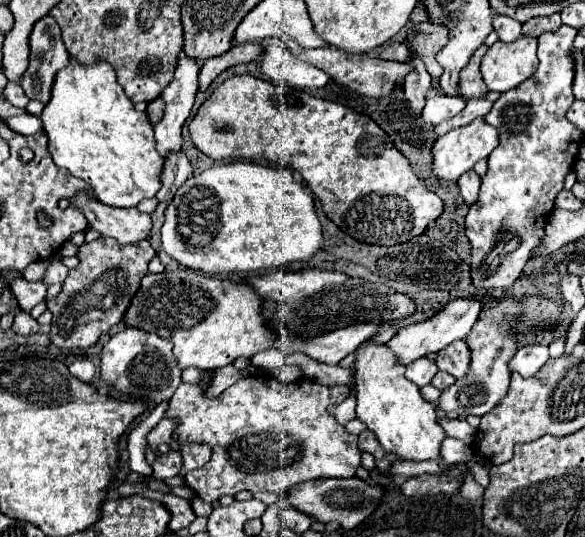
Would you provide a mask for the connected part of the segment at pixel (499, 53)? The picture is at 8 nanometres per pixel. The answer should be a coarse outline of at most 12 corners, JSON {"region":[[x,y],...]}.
{"region":[[536,39],[496,41],[482,59],[490,91],[508,91],[538,65]]}

